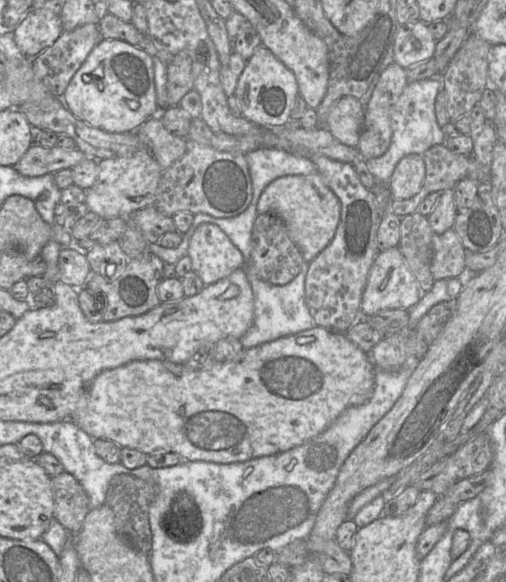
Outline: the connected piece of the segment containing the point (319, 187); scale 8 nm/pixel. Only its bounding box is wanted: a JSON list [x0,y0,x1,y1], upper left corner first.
[257,173,341,263]

